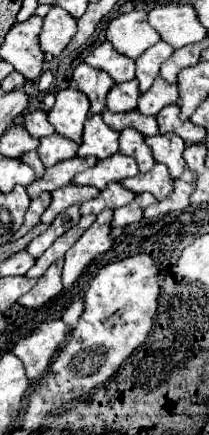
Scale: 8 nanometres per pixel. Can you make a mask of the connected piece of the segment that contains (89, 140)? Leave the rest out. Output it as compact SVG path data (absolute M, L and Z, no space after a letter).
M92 115L84 123L84 137L78 149L80 157L94 155L98 159L106 159L118 151L118 133L112 131L104 121L102 115Z

